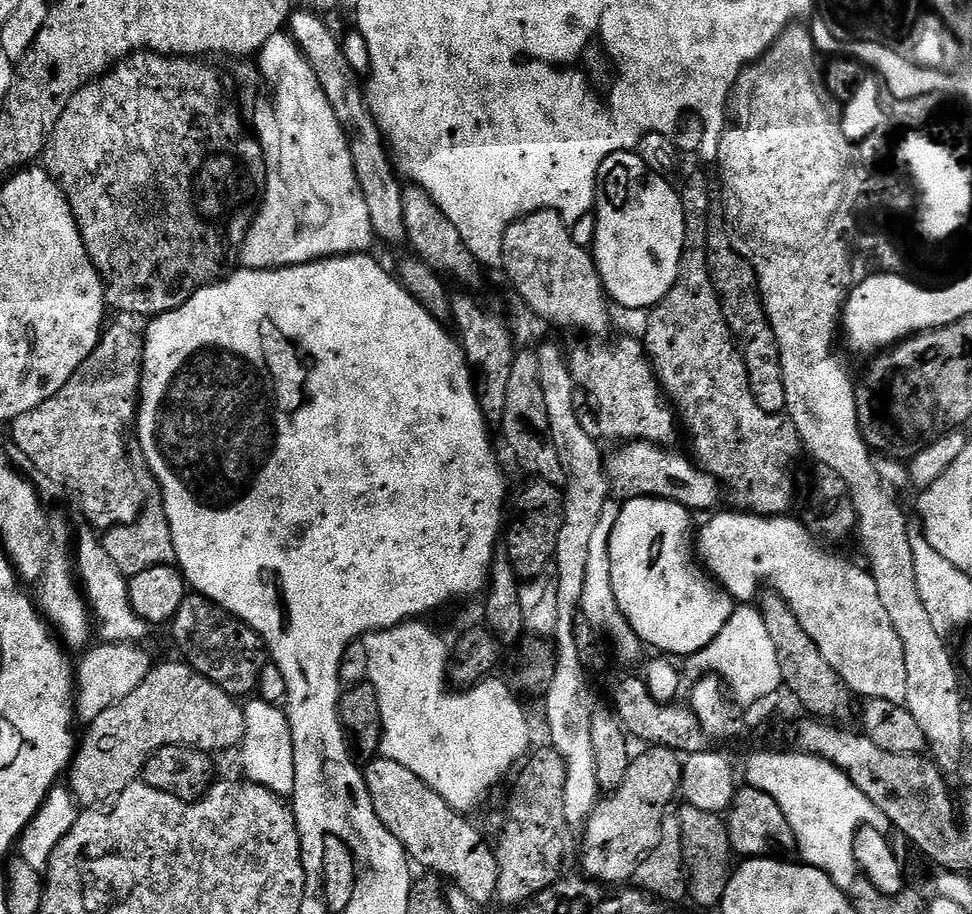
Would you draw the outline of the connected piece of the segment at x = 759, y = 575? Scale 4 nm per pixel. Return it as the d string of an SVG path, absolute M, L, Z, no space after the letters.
M743 510L727 511L717 511L713 521L698 532L698 552L703 567L712 579L729 592L736 602L755 601L761 591L760 584L768 584L764 586L776 592L787 602L790 610L794 610L798 622L802 622L802 630L810 634L822 658L834 666L836 673L857 697L903 705L906 698L906 654L902 654L902 642L882 601L878 599L878 586L874 586L871 572L863 567L855 568L834 556L827 556L819 548L821 545L814 539L813 533L807 527L804 529L798 521L788 520L792 518L787 515L766 517L754 516Z

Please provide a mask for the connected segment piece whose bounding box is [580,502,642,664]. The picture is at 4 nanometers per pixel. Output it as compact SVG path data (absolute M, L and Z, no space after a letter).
M609 502L606 506L602 506L602 515L598 517L598 526L590 538L590 551L586 557L586 583L582 589L580 612L588 615L588 620L592 623L589 625L604 624L603 635L608 640L612 639L617 654L626 663L632 664L640 656L642 641L637 638L636 632L628 624L628 620L620 614L618 602L612 599L612 579L610 578L610 534L614 530L614 522L620 511L622 511L621 505L616 502Z

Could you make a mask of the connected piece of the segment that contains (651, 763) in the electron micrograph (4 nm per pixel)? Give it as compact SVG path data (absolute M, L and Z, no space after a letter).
M648 746L643 749L641 756L633 755L629 762L626 778L618 788L597 799L594 810L588 816L588 821L582 826L584 841L579 841L580 864L583 875L589 880L596 880L600 884L628 884L633 874L642 866L642 862L662 838L662 822L666 814L673 807L672 803L678 800L680 792L680 779L684 765L681 757L668 748Z

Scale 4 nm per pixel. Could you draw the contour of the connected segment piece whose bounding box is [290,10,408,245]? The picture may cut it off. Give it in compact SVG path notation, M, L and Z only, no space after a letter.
M297 10L290 17L290 35L300 45L305 60L310 62L338 122L350 133L352 169L358 178L366 210L370 214L375 239L385 240L388 244L403 245L408 235L402 206L404 193L401 177L390 159L390 152L384 137L380 134L380 127L372 117L372 111L368 109L361 77L351 68L350 63L346 62L338 36L335 36L323 22L325 21L311 10Z

